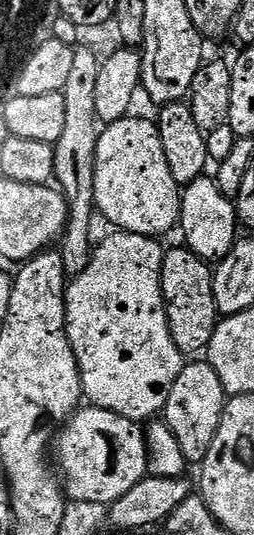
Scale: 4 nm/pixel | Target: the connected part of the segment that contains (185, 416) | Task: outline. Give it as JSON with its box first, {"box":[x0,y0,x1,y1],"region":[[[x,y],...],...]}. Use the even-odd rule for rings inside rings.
{"box":[163,359,226,463],"region":[[[193,359],[185,364],[179,379],[175,379],[169,389],[163,420],[167,427],[171,427],[171,435],[175,435],[175,440],[179,442],[186,462],[200,463],[207,459],[207,451],[211,451],[211,443],[215,443],[215,435],[223,419],[226,400],[223,383],[219,383],[219,375],[215,375],[208,360]]]}

